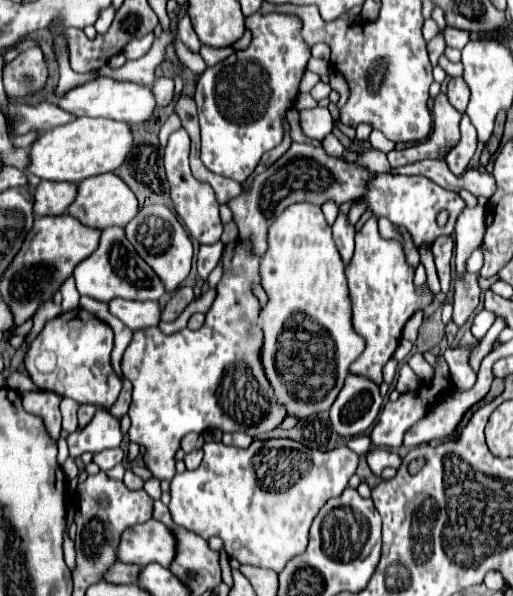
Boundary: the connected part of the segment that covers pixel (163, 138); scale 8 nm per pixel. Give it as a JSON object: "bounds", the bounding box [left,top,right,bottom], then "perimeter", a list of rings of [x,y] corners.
{"bounds":[159,113,181,148],"perimeter":[[[172,113],[159,131],[159,142],[163,148],[167,145],[169,134],[181,128],[181,120],[176,113]]]}

